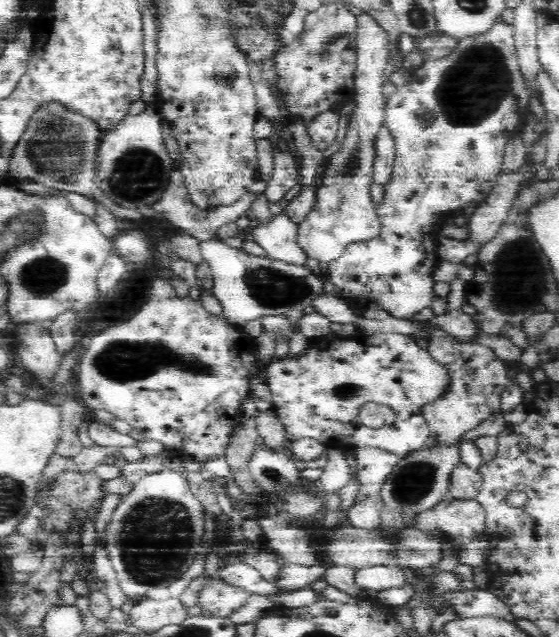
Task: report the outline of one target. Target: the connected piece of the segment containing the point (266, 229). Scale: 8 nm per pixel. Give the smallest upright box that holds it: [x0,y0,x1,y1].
[245,211,306,265]

